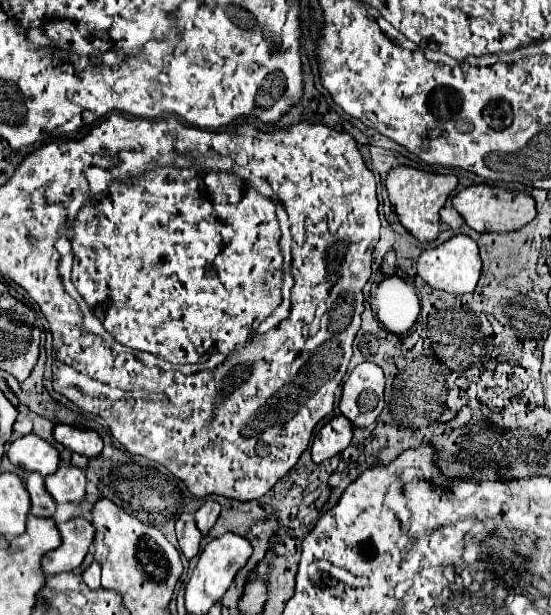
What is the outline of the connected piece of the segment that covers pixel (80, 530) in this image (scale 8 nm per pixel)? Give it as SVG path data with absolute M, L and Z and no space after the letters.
M75 518L63 524L57 524L61 532L61 546L57 550L51 550L43 558L43 570L47 574L61 574L61 572L73 572L77 570L85 556L89 546L95 538L95 528L85 518Z

